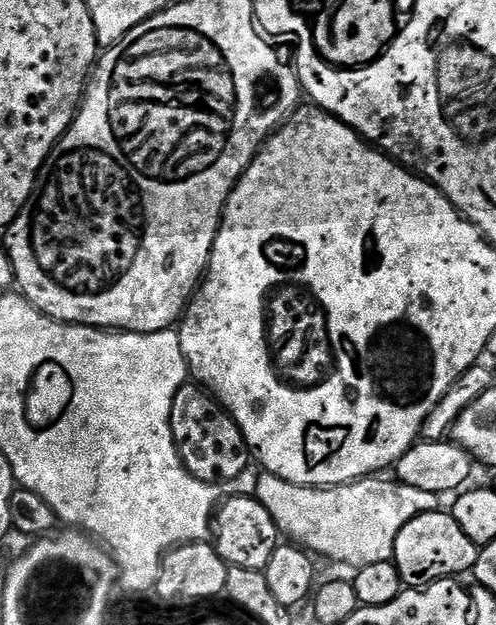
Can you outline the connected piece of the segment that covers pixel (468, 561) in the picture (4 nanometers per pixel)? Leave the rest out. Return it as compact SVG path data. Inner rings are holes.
M436 511L417 515L417 519L409 519L409 523L401 527L393 560L404 586L422 587L446 577L459 579L470 574L477 563L479 550L480 546L475 545L461 527L457 527L457 519L453 519L450 512Z

